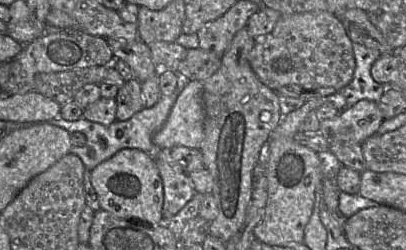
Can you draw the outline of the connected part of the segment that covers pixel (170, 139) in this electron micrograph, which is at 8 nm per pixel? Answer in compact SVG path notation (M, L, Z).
M188 81L152 142L161 149L184 146L200 150L204 138L203 85Z

